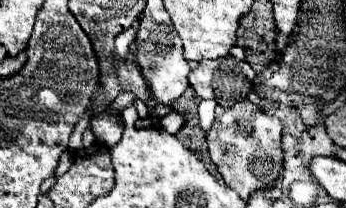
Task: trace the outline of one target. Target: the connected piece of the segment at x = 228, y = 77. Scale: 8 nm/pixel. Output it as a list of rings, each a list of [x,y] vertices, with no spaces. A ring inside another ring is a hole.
[[[235,57],[203,59],[187,79],[199,99],[215,99],[221,107],[233,107],[253,89],[255,71]]]

